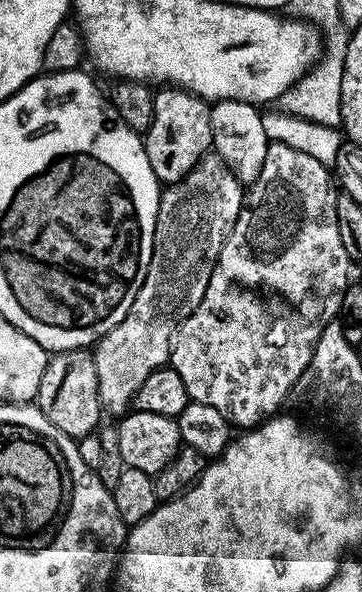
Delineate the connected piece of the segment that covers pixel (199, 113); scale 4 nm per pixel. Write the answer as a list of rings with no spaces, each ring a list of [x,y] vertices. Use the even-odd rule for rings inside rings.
[[[162,87],[155,92],[152,127],[148,127],[148,131],[144,135],[144,144],[148,163],[152,163],[152,171],[163,186],[174,185],[180,179],[184,179],[184,175],[188,175],[188,171],[192,171],[196,167],[196,163],[200,163],[200,159],[211,152],[214,143],[214,128],[210,111],[211,106],[203,98],[190,93],[187,89]]]

